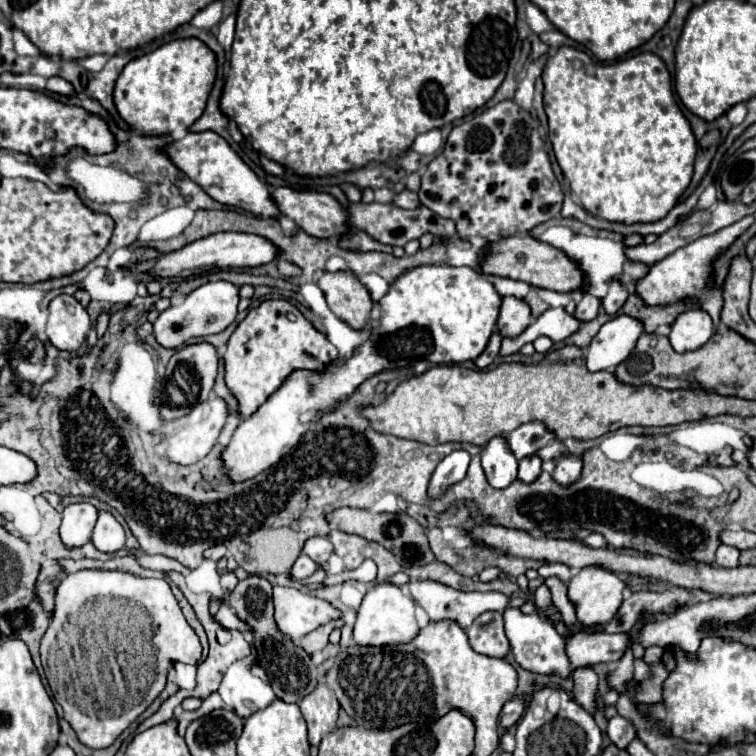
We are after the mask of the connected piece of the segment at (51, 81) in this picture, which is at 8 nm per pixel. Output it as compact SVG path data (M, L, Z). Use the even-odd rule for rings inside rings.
M52 76L48 78L48 84L46 84L46 90L52 90L56 94L62 94L62 96L68 96L68 94L74 94L74 88L70 82L66 82L64 78L60 76Z

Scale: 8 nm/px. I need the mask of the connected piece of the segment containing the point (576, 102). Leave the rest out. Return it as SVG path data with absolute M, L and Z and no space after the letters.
M560 46L558 52L548 58L544 72L542 72L542 80L544 80L544 110L548 114L550 140L554 146L554 154L556 154L556 160L564 172L564 176L570 180L572 194L578 198L582 208L594 216L600 216L610 222L622 222L622 224L662 220L674 208L674 204L678 202L682 192L688 188L690 178L692 178L692 170L694 170L694 158L696 158L696 138L692 134L690 122L684 118L682 110L678 108L678 104L674 100L672 80L670 80L668 68L662 62L662 58L652 52L640 52L636 56L630 56L630 58L618 60L618 62L610 62L610 64L596 62L596 72L594 72L594 60L590 54L586 54L584 50L572 48L572 46Z

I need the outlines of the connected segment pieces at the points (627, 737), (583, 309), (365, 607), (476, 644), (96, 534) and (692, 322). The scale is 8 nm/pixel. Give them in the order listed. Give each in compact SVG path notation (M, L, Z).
M614 716L608 720L608 738L618 746L618 748L626 748L628 742L632 742L636 738L636 728L632 726L630 720L622 718L622 716Z
M584 292L582 300L580 300L580 302L578 302L578 306L576 306L574 316L576 316L578 320L582 320L582 322L586 322L586 320L594 320L594 318L598 316L600 306L602 306L602 302L600 302L596 296L592 296L592 294Z
M378 582L374 584L360 608L358 608L358 618L354 624L354 640L360 646L384 646L384 644L406 644L412 640L418 632L418 622L414 618L414 600L396 584L392 582Z
M484 612L466 630L472 648L480 654L504 658L510 652L508 638L504 634L504 622L500 612Z
M98 512L98 520L92 532L92 542L102 552L118 552L124 548L124 528L112 516L112 512Z
M702 308L682 312L670 326L668 340L676 352L688 352L704 346L714 334L714 324Z

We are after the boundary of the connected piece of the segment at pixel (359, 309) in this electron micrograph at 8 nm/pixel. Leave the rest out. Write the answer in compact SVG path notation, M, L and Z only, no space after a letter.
M322 272L316 284L322 288L328 308L348 326L362 330L370 318L372 298L354 272Z

